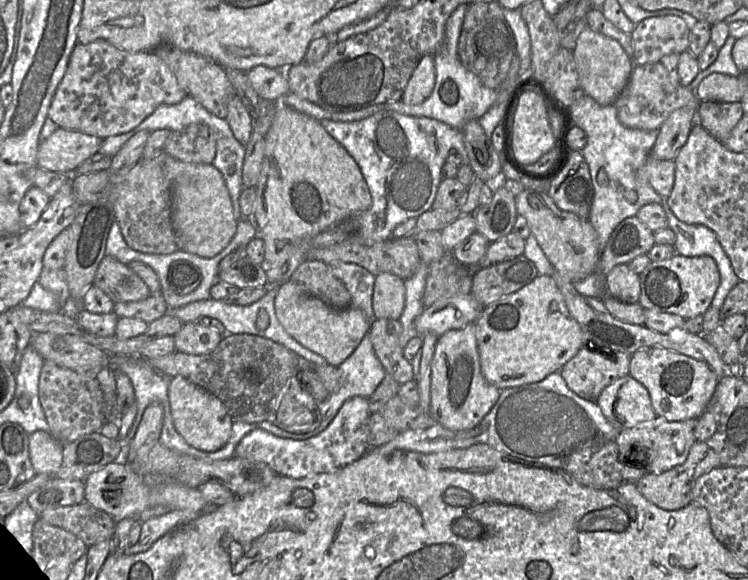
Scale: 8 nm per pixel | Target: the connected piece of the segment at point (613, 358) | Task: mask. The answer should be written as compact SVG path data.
M583 346L561 368L560 374L575 394L585 400L596 402L604 388L629 374L630 357L630 354L624 352L607 352Z

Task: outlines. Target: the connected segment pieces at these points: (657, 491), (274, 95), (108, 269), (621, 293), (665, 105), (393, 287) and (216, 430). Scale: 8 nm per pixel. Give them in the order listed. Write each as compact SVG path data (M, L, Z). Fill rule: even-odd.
M697 440L690 449L686 461L660 474L647 473L637 483L640 493L650 502L664 510L679 510L693 501L692 492L696 480L714 468L721 467L719 455L705 442Z
M256 66L247 71L246 76L253 89L263 99L280 102L281 98L289 93L287 76L278 69Z
M107 255L98 266L93 285L114 303L137 302L151 294L145 282L127 264Z
M628 264L615 266L605 278L608 295L626 303L639 303L640 278Z
M660 62L634 65L629 81L614 105L619 121L628 128L659 130L662 124L676 110L689 107L696 111L693 126L699 125L698 108L701 101L689 87L673 84L664 65Z
M391 273L375 276L372 308L376 319L399 319L405 306L404 280Z
M175 376L168 381L168 399L174 427L189 446L213 452L228 441L233 421L216 396L181 376Z

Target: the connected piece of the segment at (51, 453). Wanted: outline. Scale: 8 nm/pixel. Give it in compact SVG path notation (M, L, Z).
M36 431L29 435L29 457L35 474L52 477L60 468L62 448L48 431Z

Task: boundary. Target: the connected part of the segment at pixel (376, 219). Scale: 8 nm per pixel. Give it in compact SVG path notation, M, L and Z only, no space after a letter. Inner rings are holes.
M380 110L359 121L341 122L323 119L320 123L353 157L367 183L372 197L370 208L359 212L358 215L350 216L358 220L358 232L367 246L387 240L399 224L409 218L417 218L431 209L442 181L441 169L446 163L451 148L459 152L463 159L462 164L469 163L462 129L453 128L435 119L407 116L392 110Z

